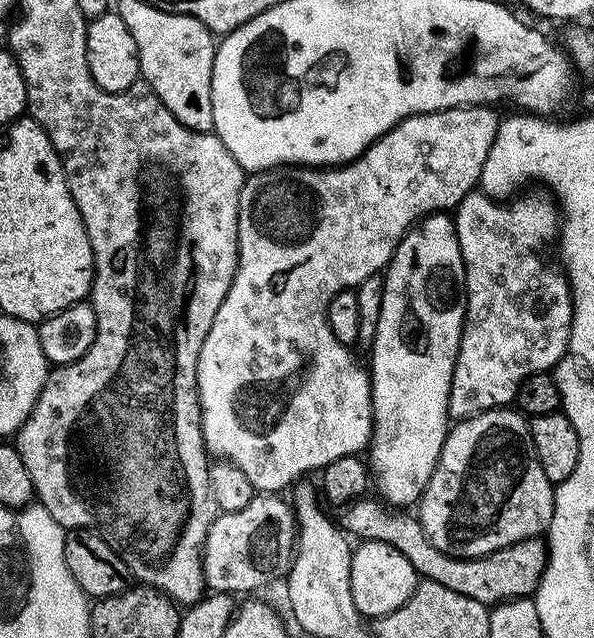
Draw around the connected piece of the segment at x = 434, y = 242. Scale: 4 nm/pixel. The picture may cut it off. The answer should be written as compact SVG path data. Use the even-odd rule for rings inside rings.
M434 212L431 216L425 216L419 222L412 225L411 229L395 245L392 252L392 261L388 264L388 272L383 273L384 297L382 298L382 314L378 314L378 330L371 342L372 364L370 363L370 383L372 386L372 439L370 441L370 476L377 488L379 499L392 506L415 505L424 487L428 484L430 474L436 469L436 462L440 457L440 451L444 445L444 439L448 436L450 419L448 420L448 395L452 392L454 377L456 374L456 355L460 349L460 339L464 329L464 311L468 305L467 300L467 276L464 273L462 252L459 250L458 234L455 232L455 222L451 215L443 212Z

